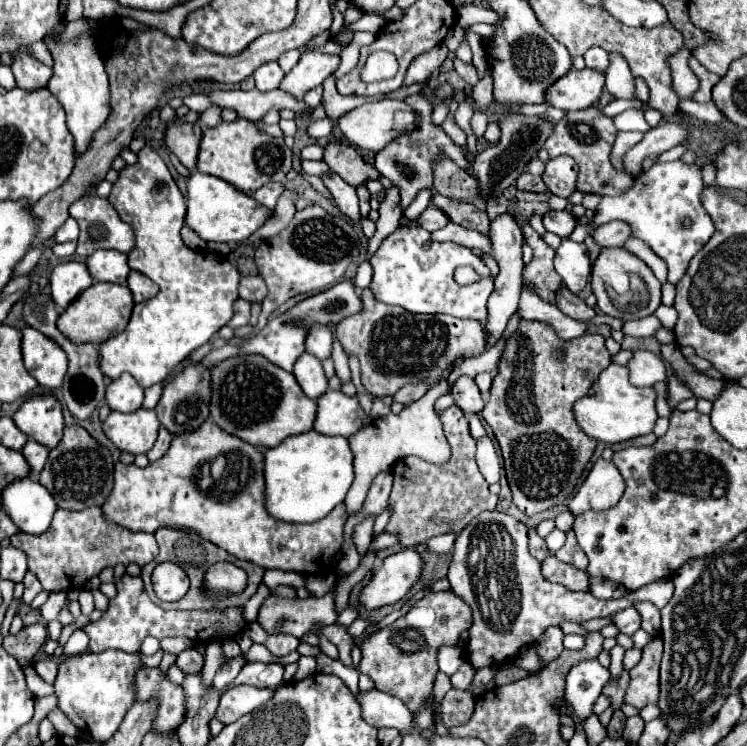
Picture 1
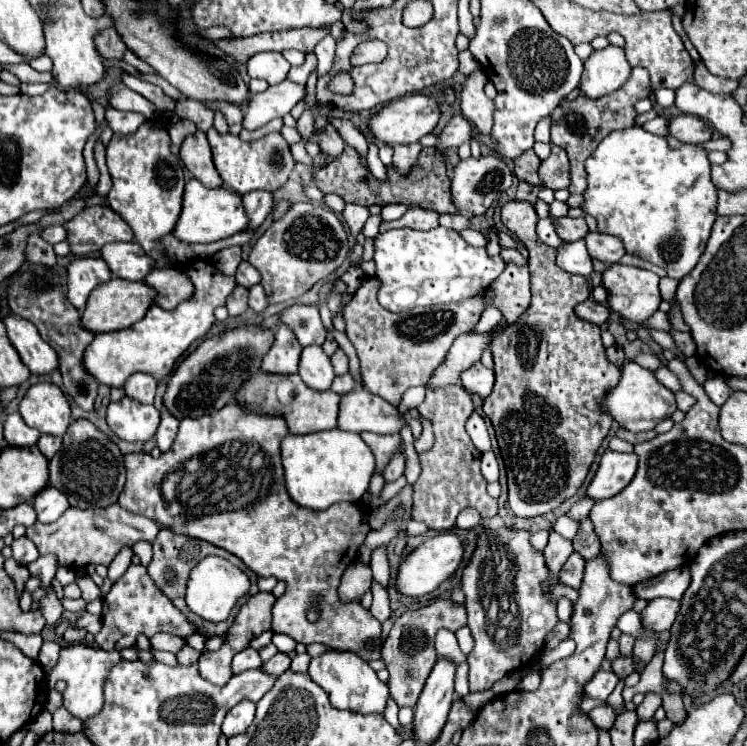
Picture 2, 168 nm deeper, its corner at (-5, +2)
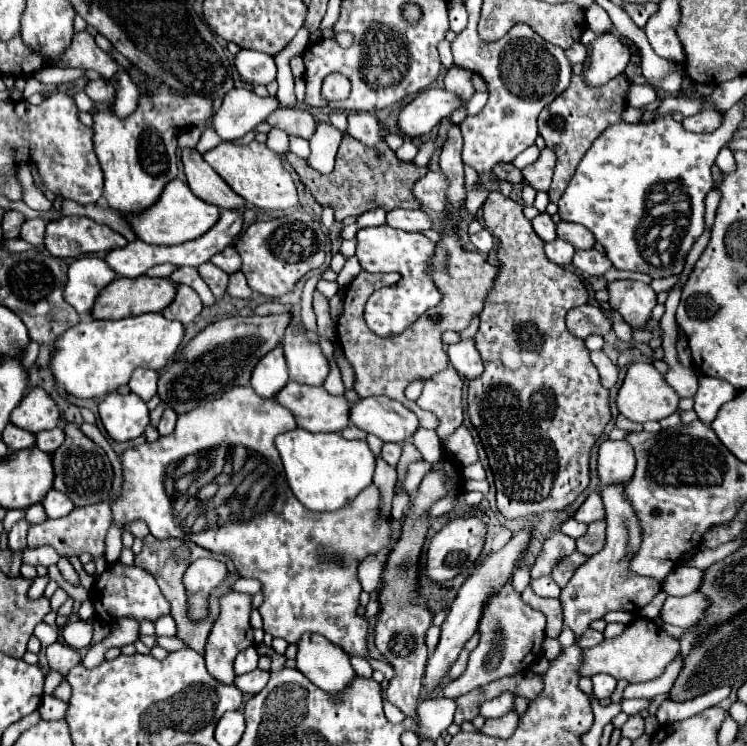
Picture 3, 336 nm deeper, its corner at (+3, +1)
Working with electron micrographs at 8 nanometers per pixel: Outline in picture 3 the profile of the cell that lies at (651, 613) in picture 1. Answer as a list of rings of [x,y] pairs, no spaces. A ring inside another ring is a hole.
[[[675,567],[663,581],[663,591],[669,595],[689,595],[701,587],[703,571],[695,567]]]

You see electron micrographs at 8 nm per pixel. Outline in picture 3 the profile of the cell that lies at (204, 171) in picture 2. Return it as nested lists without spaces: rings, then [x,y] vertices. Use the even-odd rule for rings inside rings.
[[[183,149],[181,159],[187,183],[197,197],[219,209],[245,209],[245,199],[231,191],[229,185],[219,177],[219,173],[211,169],[211,165],[207,165],[195,149]]]

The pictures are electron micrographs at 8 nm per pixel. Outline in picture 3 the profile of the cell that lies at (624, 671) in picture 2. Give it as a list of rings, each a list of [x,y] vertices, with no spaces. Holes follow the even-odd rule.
[[[639,617],[631,621],[625,631],[619,637],[613,639],[603,639],[599,645],[591,649],[583,649],[581,655],[581,667],[579,675],[581,677],[593,677],[597,673],[607,673],[615,679],[627,679],[629,683],[641,683],[655,679],[663,673],[665,665],[675,659],[679,653],[679,641],[669,637],[655,621],[647,617]]]

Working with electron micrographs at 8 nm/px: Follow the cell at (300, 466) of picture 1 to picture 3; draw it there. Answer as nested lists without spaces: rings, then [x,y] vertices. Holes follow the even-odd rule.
[[[293,429],[275,439],[285,475],[295,497],[311,511],[337,511],[373,483],[375,455],[367,441],[343,439],[341,433],[311,433]]]

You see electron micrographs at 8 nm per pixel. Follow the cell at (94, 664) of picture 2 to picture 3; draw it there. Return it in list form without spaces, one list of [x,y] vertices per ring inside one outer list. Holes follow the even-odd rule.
[[[53,643],[45,649],[45,655],[47,655],[47,661],[49,661],[49,667],[67,675],[75,665],[81,663],[81,657],[77,651],[73,651],[73,647],[65,645],[65,643]]]

